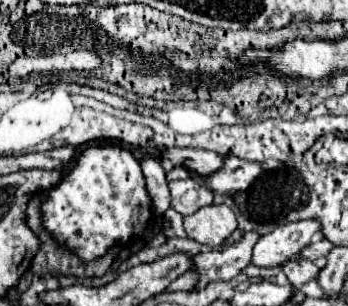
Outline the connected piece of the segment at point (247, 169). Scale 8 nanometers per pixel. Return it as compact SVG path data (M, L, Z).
M224 157L224 167L220 167L220 171L216 171L216 175L202 177L200 183L204 183L204 187L208 187L210 191L224 195L224 193L248 189L248 185L252 185L254 179L262 171L264 169L256 161L248 163L238 157Z

